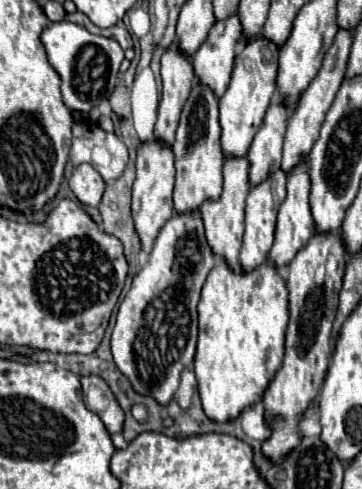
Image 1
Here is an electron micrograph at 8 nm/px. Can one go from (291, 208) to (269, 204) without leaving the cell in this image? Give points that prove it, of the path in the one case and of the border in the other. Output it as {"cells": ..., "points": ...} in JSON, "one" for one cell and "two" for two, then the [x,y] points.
{"cells":"two","points":[[268,259],[269,252],[274,244],[278,211],[286,198],[288,173]]}

